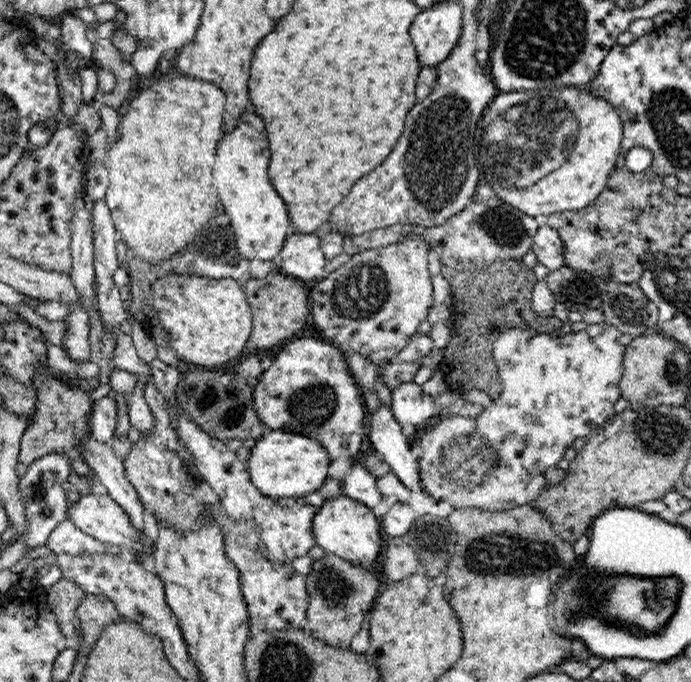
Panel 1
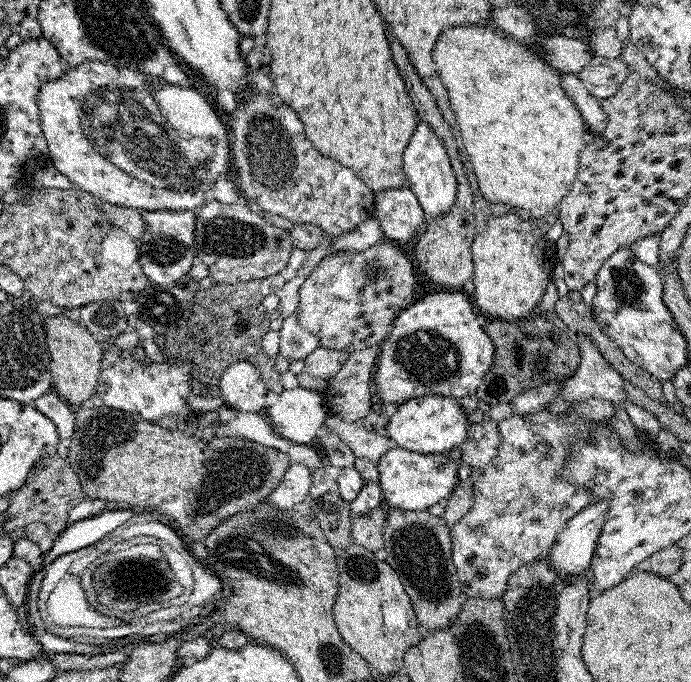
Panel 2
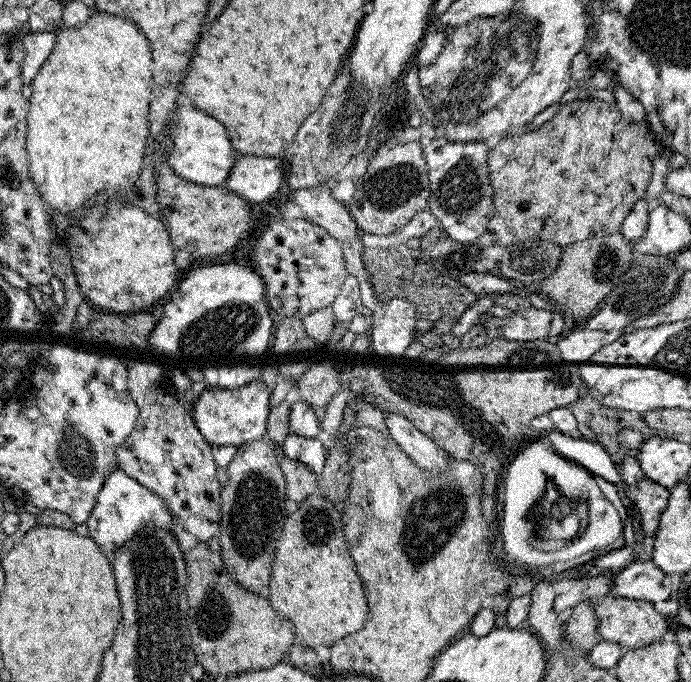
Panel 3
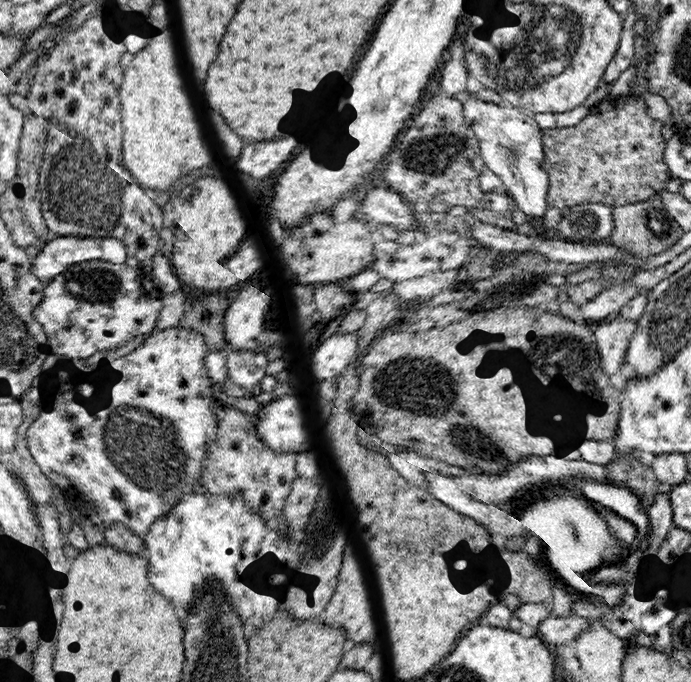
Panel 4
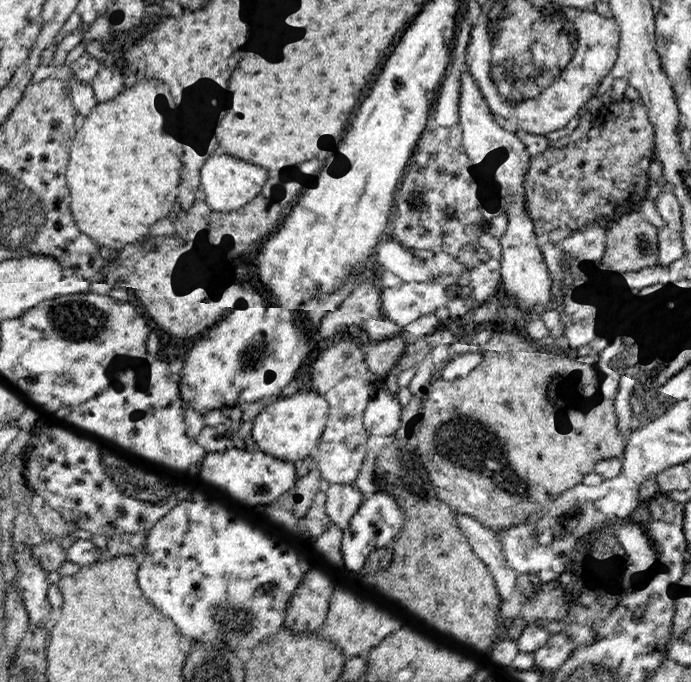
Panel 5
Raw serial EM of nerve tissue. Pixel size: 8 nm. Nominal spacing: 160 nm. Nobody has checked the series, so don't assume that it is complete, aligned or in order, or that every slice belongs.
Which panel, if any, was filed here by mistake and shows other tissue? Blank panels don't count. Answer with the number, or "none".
none

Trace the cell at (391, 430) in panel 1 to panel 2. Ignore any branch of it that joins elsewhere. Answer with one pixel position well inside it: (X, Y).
(294, 488)

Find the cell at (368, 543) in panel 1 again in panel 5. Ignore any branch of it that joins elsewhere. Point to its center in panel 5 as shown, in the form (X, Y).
(236, 478)

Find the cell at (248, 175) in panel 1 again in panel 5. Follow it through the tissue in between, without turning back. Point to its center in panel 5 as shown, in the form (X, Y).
(227, 185)

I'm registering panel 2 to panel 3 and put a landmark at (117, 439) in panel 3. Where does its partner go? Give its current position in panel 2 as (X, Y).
(574, 497)

